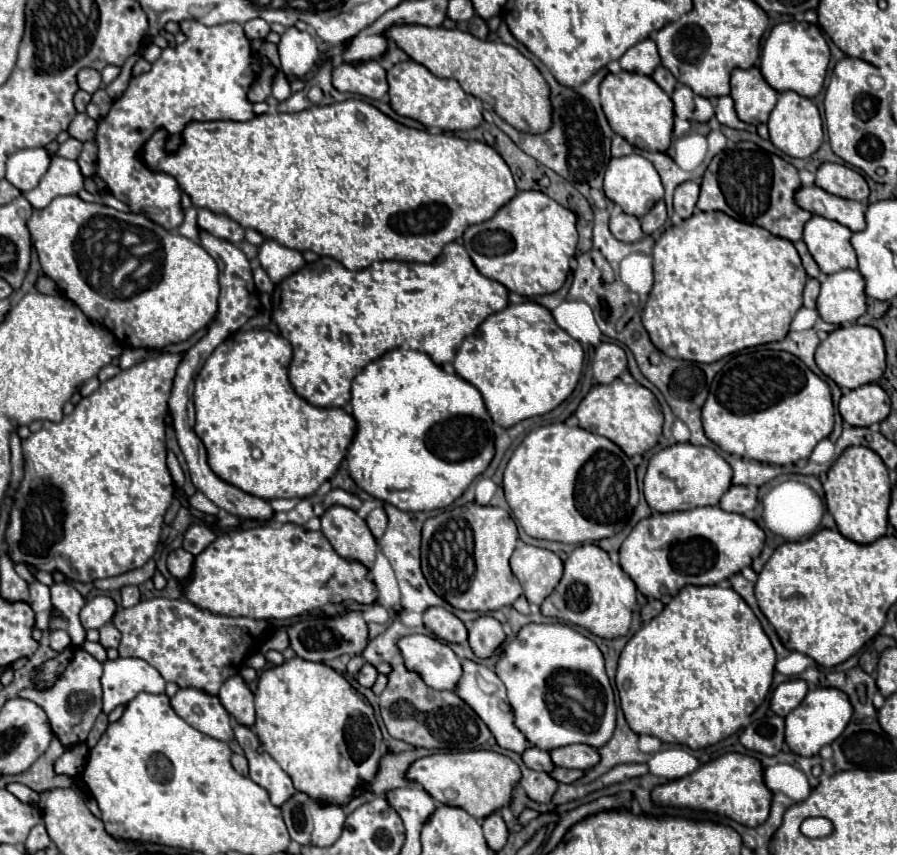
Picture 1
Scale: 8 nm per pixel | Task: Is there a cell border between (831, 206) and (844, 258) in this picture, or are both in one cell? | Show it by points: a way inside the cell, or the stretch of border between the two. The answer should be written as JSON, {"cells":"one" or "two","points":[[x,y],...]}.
{"cells":"two","points":[[812,214],[822,215],[827,219],[831,219],[831,221],[837,221],[837,223],[844,225],[853,232]]}

